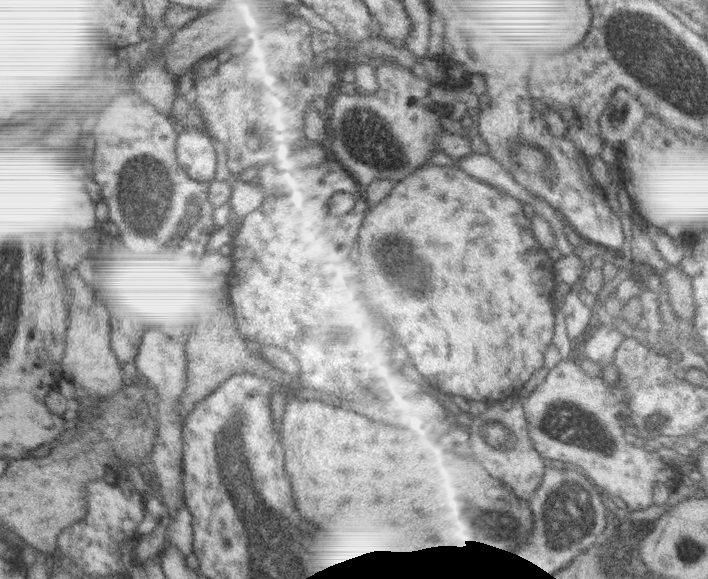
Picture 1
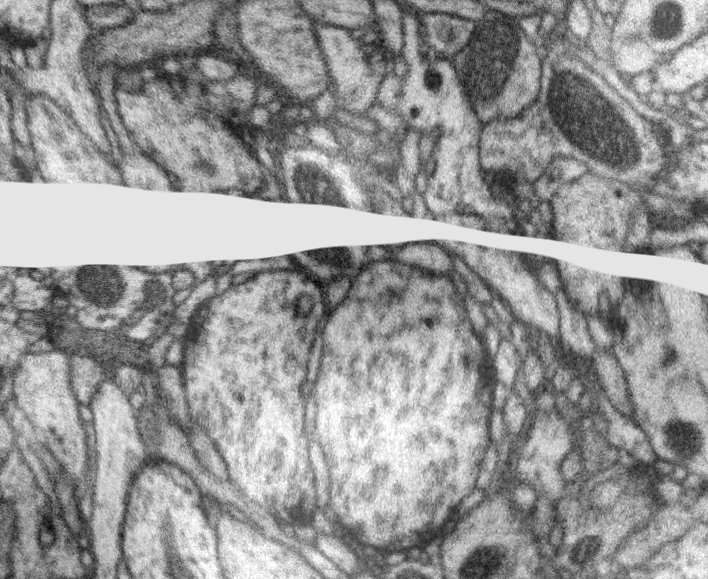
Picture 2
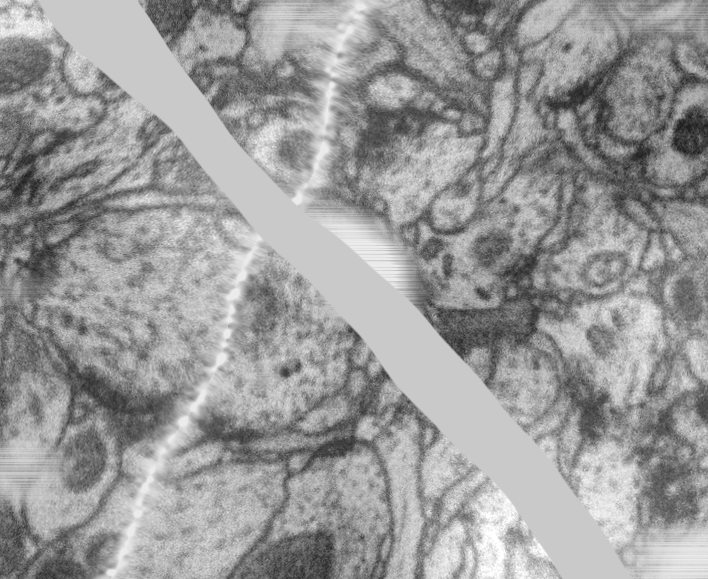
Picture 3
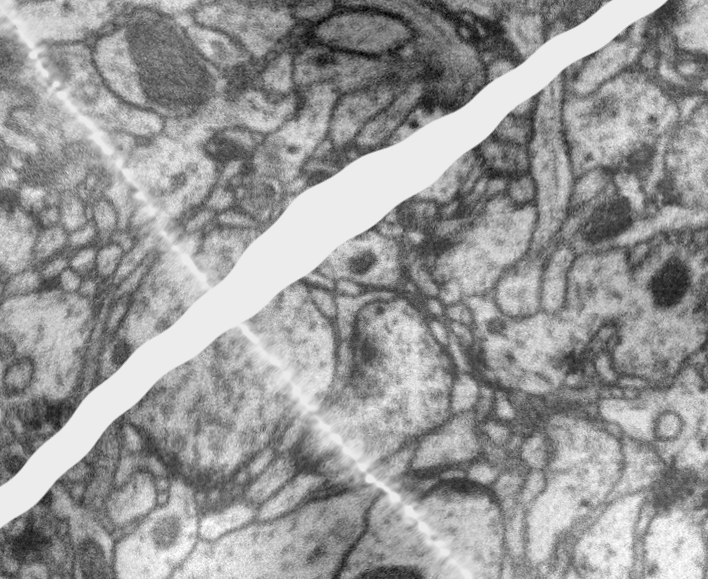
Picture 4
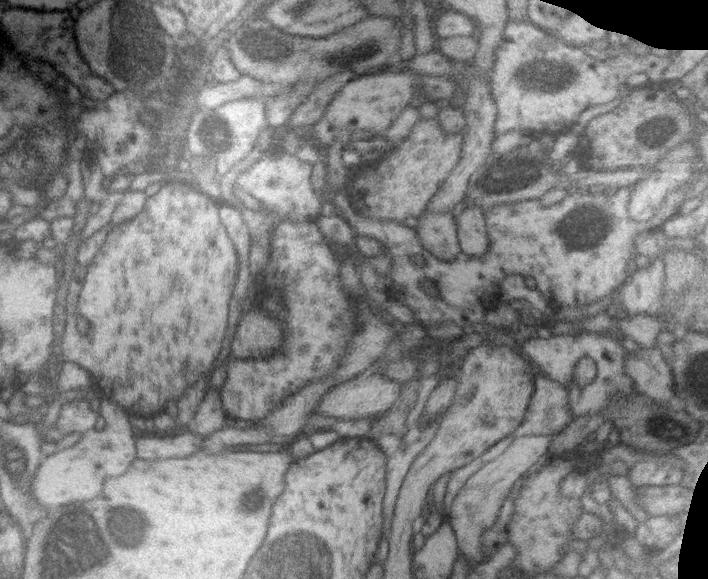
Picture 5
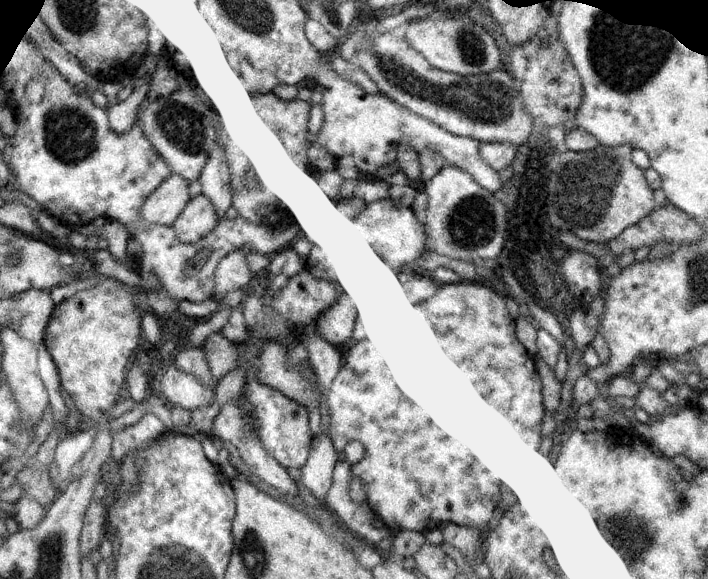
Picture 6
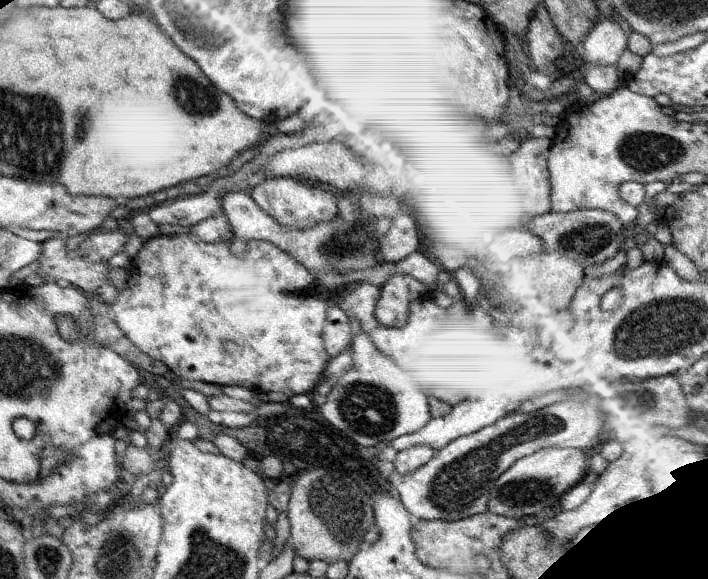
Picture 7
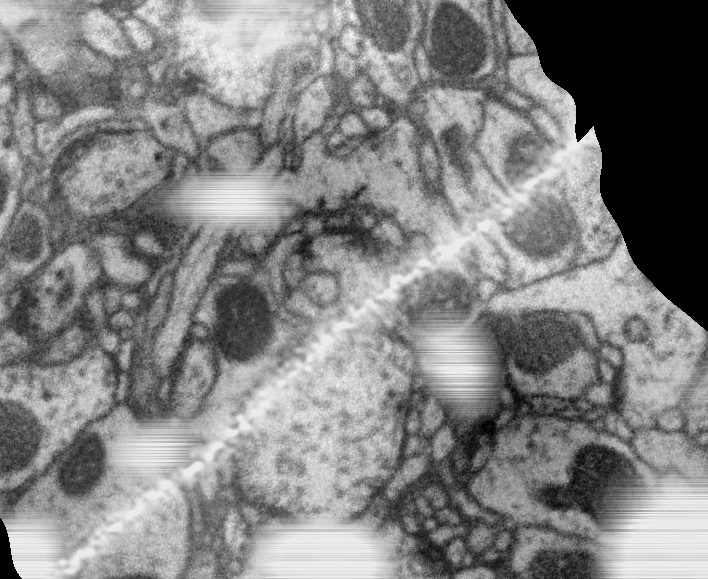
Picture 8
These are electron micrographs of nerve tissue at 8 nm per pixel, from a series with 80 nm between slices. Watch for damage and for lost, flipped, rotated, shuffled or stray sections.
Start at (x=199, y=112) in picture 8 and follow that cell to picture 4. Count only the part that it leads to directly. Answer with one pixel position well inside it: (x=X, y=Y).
(x=553, y=276)

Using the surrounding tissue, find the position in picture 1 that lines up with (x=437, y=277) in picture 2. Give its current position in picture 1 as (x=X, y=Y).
(x=494, y=189)

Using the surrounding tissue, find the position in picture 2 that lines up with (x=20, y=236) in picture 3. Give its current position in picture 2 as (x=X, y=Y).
(x=507, y=323)

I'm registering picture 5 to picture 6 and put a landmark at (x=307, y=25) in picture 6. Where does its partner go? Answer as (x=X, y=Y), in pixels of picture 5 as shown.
(x=477, y=46)

